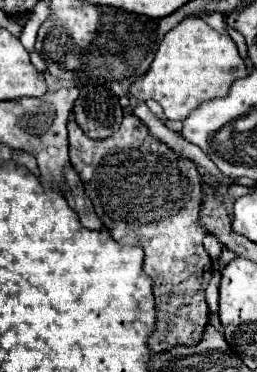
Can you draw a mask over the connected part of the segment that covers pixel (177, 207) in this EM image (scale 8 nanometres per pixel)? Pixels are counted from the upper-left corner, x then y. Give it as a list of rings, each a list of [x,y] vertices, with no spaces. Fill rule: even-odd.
[[[126,114],[118,132],[106,140],[88,138],[82,128],[70,118],[70,162],[78,172],[86,194],[90,196],[104,230],[118,244],[134,244],[144,248],[144,272],[154,280],[154,302],[156,302],[156,328],[148,338],[150,352],[164,352],[176,344],[194,346],[200,342],[208,324],[208,304],[204,300],[204,288],[212,276],[212,260],[202,246],[202,238],[208,234],[200,220],[202,204],[202,176],[194,162],[180,160],[166,144],[150,136],[148,128],[134,116]]]

